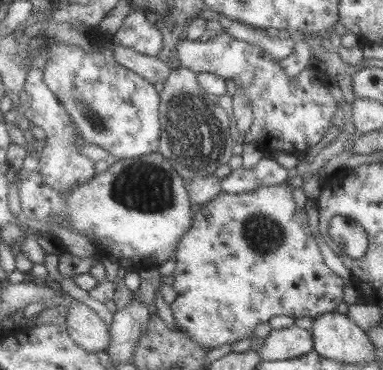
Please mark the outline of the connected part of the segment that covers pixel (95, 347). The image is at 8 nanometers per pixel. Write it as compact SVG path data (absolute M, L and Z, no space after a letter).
M73 301L68 305L65 320L69 336L87 352L95 354L110 346L107 323L87 304Z

